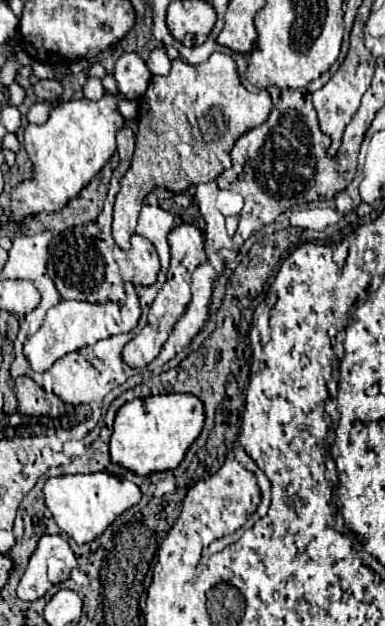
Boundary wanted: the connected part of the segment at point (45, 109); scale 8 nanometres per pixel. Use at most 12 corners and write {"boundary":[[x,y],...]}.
{"boundary":[[34,103],[28,121],[42,125],[48,121],[50,103]]}

